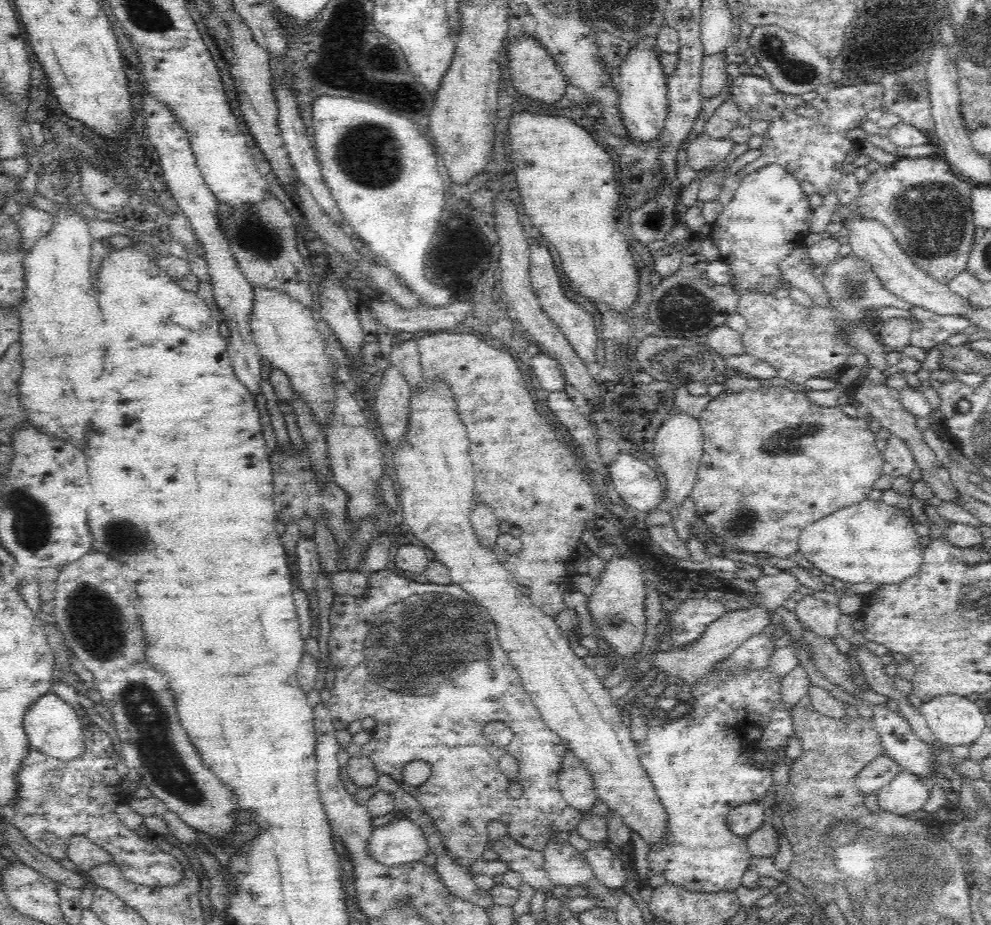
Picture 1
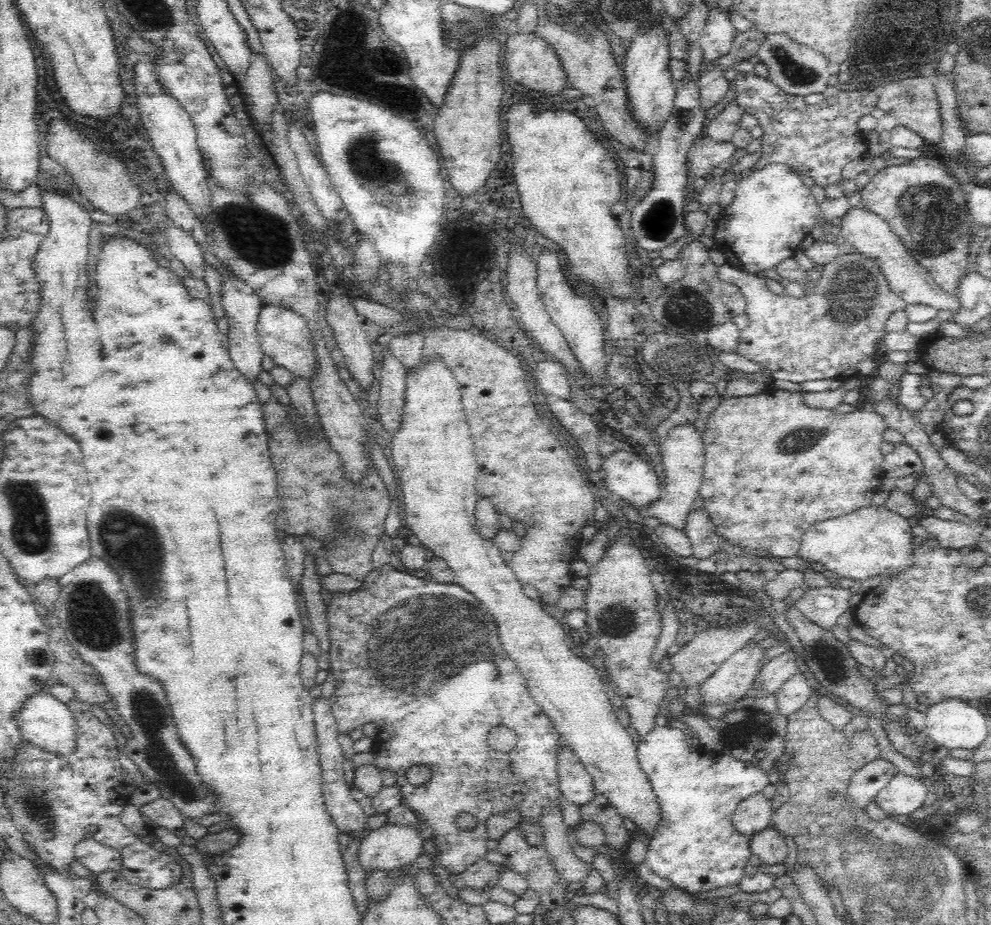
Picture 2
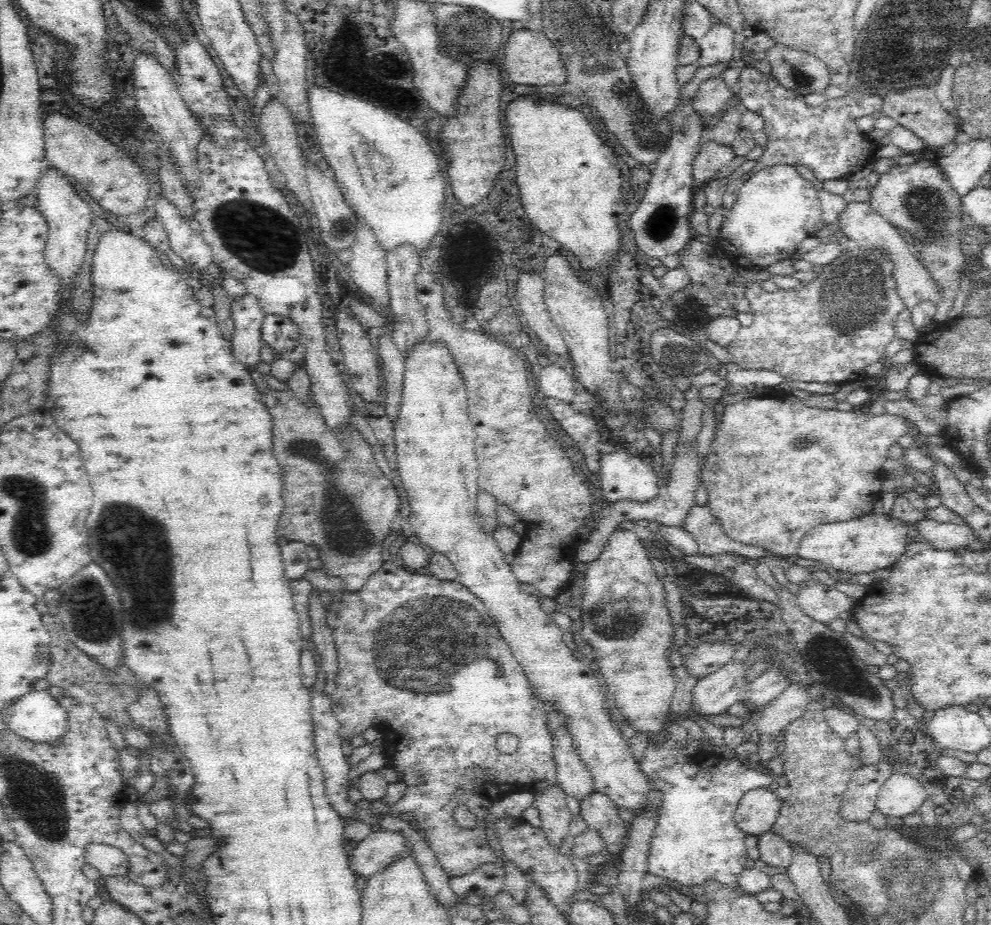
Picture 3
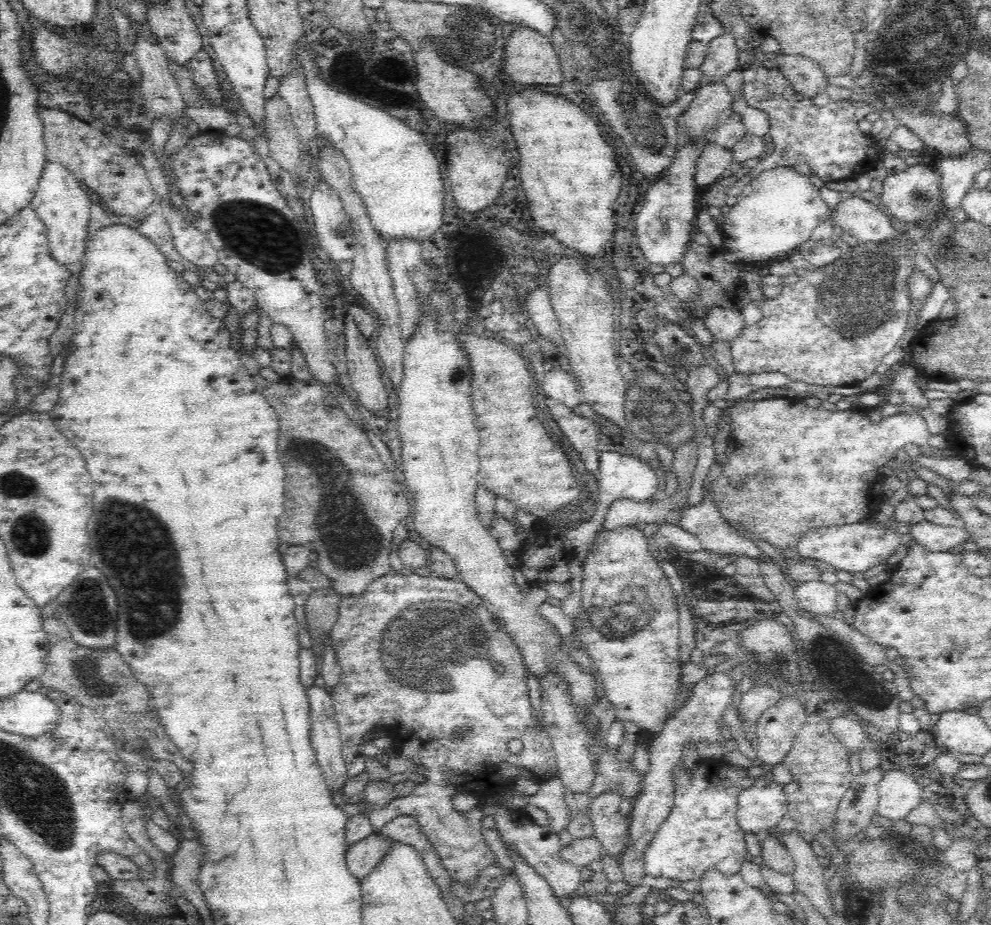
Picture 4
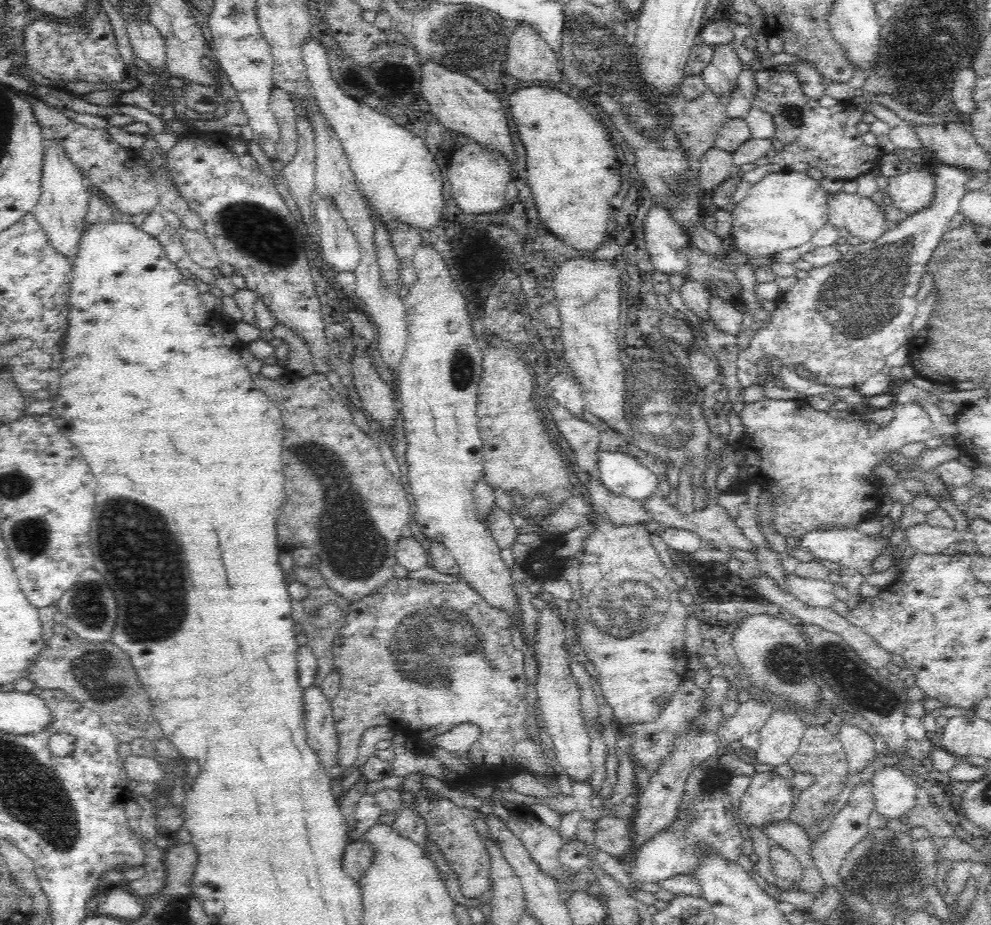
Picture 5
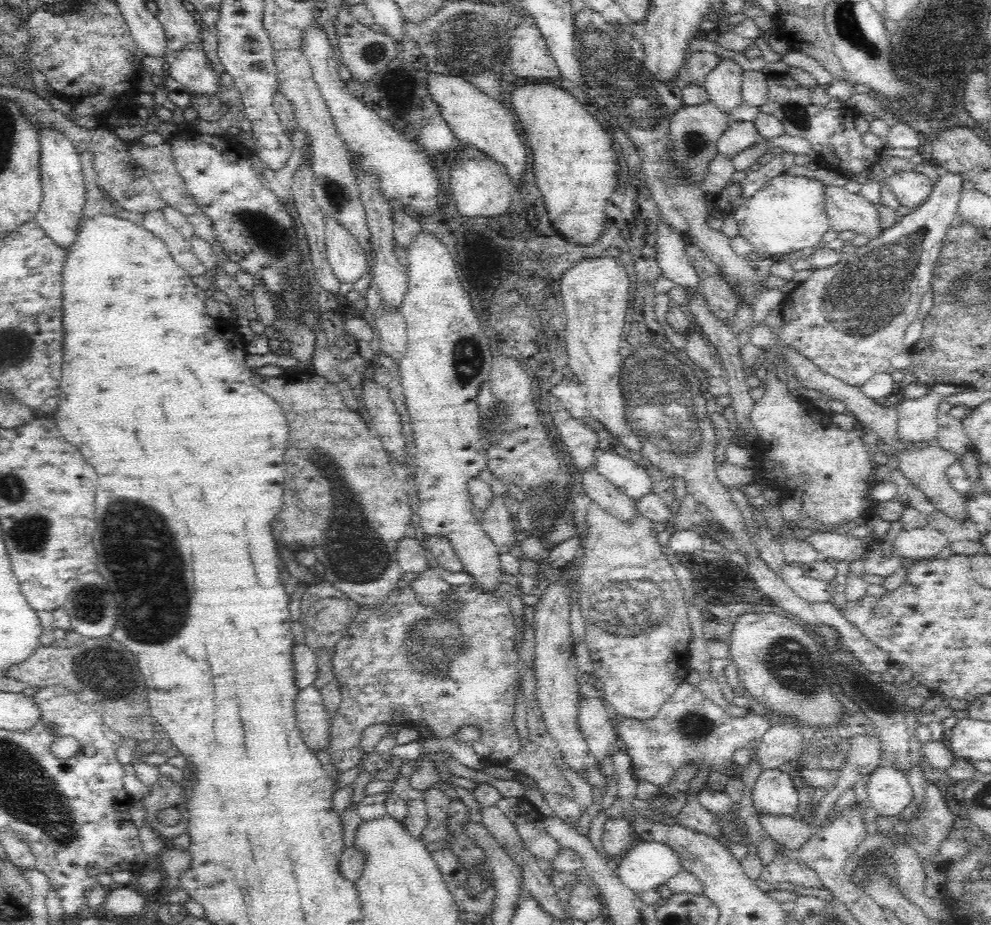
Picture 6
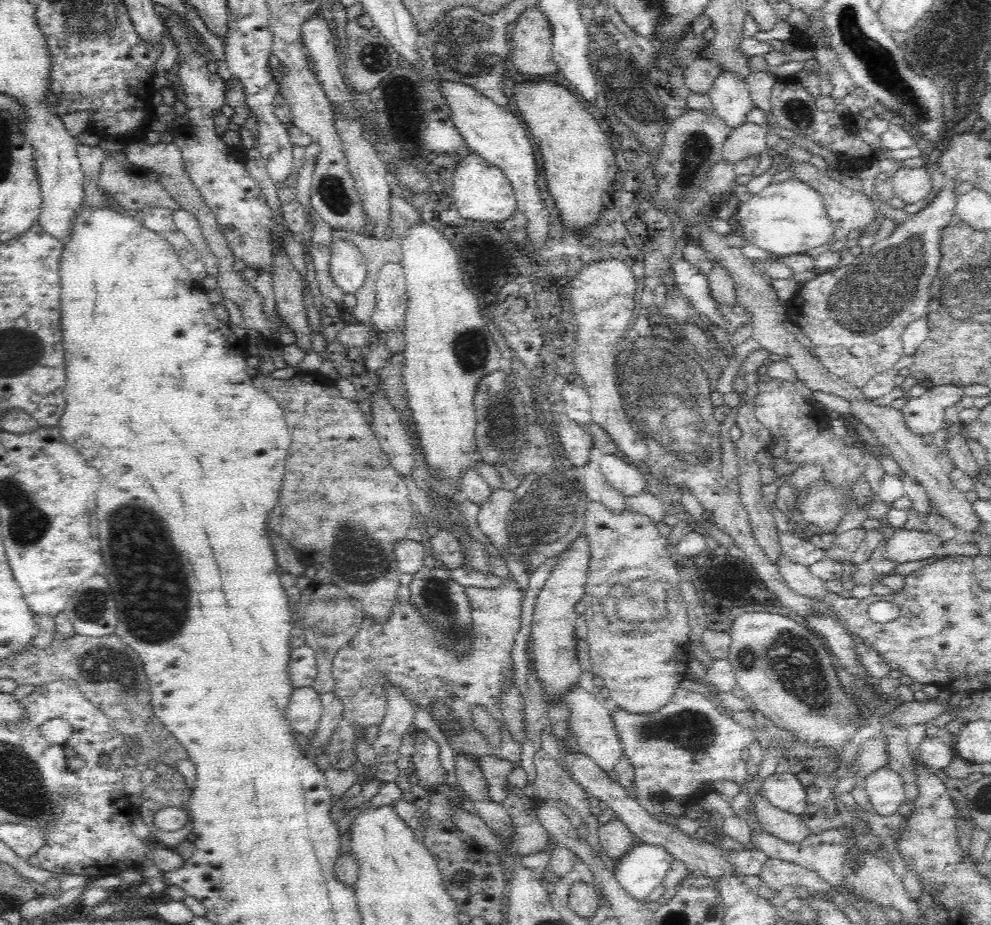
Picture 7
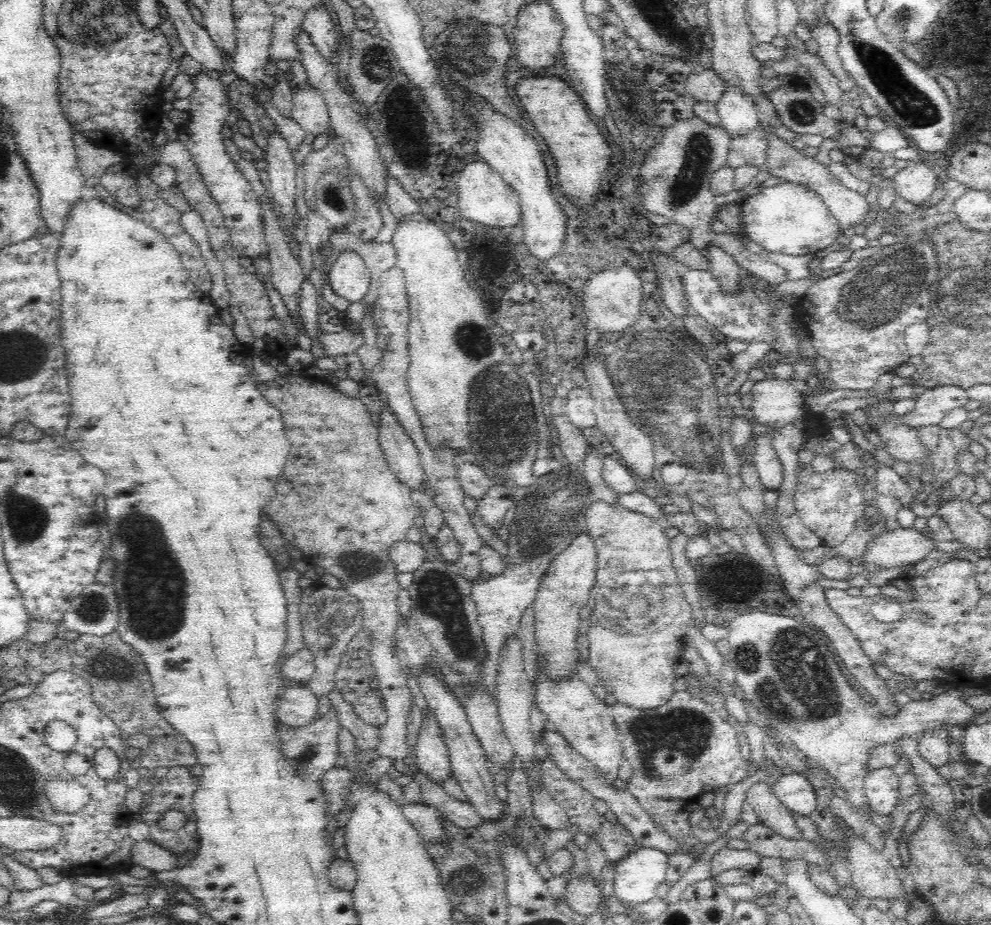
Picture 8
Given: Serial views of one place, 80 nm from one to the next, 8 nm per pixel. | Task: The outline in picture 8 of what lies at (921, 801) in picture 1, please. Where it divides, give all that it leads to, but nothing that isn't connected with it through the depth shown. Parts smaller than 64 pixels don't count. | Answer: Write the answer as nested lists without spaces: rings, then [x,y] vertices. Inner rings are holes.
[[[892,767],[872,770],[863,786],[871,810],[882,816],[890,815],[897,805],[898,786],[898,778]]]

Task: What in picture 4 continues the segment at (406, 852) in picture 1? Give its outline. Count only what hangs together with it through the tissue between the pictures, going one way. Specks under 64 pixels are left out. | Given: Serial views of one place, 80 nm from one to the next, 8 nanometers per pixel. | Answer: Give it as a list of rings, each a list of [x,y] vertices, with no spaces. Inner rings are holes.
[[[374,833],[351,844],[345,854],[348,871],[357,879],[363,879],[372,871],[372,868],[379,865],[386,850],[386,839],[378,837]]]

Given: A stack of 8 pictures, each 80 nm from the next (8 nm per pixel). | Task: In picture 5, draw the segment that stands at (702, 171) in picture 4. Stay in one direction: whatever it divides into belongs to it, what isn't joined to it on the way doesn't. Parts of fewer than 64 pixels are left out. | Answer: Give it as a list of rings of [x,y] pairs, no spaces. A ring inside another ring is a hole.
[[[714,147],[704,156],[702,168],[698,172],[700,187],[704,191],[716,192],[726,183],[726,180],[732,178],[732,174],[735,172],[733,156]]]

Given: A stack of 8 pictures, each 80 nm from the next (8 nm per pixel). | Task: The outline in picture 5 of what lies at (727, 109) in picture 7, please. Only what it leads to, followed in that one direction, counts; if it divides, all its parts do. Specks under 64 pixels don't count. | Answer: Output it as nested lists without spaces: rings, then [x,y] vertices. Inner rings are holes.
[[[719,44],[713,47],[711,65],[701,74],[707,90],[712,91],[718,99],[730,102],[731,94],[738,88],[737,78],[742,72],[743,62],[739,50],[734,45]]]

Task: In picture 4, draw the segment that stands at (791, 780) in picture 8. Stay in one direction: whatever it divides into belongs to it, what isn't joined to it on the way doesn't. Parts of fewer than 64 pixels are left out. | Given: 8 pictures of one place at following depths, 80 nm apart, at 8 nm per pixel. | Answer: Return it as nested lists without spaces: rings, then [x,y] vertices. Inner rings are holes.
[[[756,772],[752,786],[738,794],[737,823],[744,832],[763,834],[775,828],[788,808],[784,784]]]

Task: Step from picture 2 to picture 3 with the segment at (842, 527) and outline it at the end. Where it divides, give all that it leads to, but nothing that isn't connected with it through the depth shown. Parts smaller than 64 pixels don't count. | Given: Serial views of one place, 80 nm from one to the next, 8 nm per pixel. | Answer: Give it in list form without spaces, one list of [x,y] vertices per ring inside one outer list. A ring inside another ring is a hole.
[[[874,513],[856,517],[851,521],[838,521],[832,524],[819,524],[803,536],[797,548],[796,557],[806,560],[818,560],[830,568],[840,572],[875,572],[882,568],[892,567],[892,562],[904,554],[908,525],[891,515],[878,515]]]

